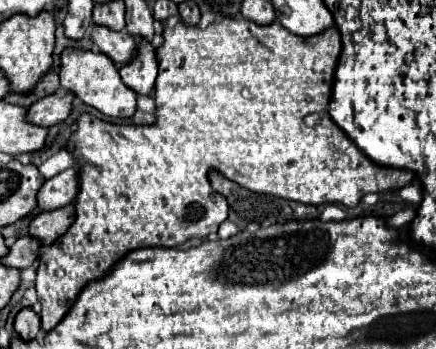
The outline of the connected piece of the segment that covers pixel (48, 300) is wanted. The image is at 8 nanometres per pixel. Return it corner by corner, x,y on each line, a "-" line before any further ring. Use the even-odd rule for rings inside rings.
243,17
239,19
223,19
221,23
209,25
207,29
199,29
199,27
185,27
185,23
177,23
175,29
165,29
163,31
163,45
157,49
157,59
159,59
159,77
155,83
155,101
157,101
157,123
155,125
113,125
113,123
105,123
97,117
91,117
89,113
83,113
77,121
77,131
71,135
71,141
67,145
67,151
75,155
75,159
79,159
79,169
81,169
81,191
77,195
75,201
75,209
77,209
77,217
75,223
69,227
69,231
57,239
55,243
51,243
49,247
43,247
43,253
39,257
39,269
37,269
37,295
39,295
39,303
41,303
41,327
47,333
49,329
53,329
61,317
65,317
65,313
73,307
73,301
77,301
77,295
81,293
81,289
95,279
101,279
103,275
107,275
113,265
117,261
121,261
127,253
141,249
141,247
179,247
189,239
205,239
207,235
217,233
219,225
227,219
227,201
225,197
217,195
211,189
209,183
209,171
211,169
219,169
221,175
225,175
227,179
241,183
241,187
245,187
255,193
265,193
265,195
275,195
283,199
291,199
291,201
299,201
299,203
309,203
309,205
321,205
321,203
339,203
345,207
355,207
363,195
367,193
383,193
383,191
391,191
391,189
401,189
405,185
409,185
415,179
413,171
407,169
393,169
393,167
381,167
375,161
371,161
365,153
361,153
355,143
343,133
341,127
335,125
335,121
329,117
329,101
331,101
331,89
333,89
333,79
335,79
335,67
337,67
337,59
341,55
341,35
335,27
315,35
315,37
295,37
293,33
289,33
285,27
281,27
279,23
275,25
265,25
259,27
253,21
247,21
-
317,113
321,115
319,125
315,127
307,127
305,125
305,117

